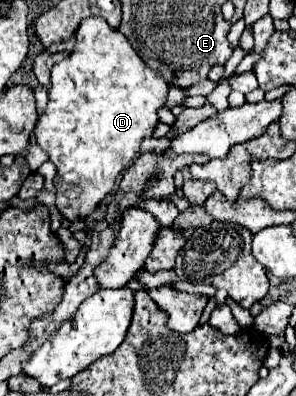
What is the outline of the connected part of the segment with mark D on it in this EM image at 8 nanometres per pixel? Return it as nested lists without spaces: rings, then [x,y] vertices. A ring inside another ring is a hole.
[[[87,17],[79,25],[75,37],[77,43],[73,51],[51,69],[49,103],[43,115],[37,119],[33,131],[37,145],[49,153],[49,159],[57,167],[57,175],[53,179],[57,189],[57,209],[69,221],[89,217],[97,203],[111,193],[117,175],[125,171],[139,155],[141,141],[153,135],[153,129],[159,121],[157,109],[163,107],[169,87],[165,79],[147,67],[133,51],[131,43],[117,29],[109,27],[103,17]]]

